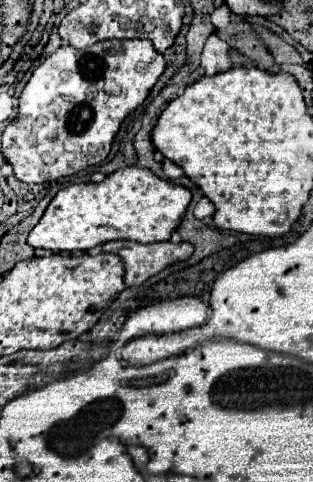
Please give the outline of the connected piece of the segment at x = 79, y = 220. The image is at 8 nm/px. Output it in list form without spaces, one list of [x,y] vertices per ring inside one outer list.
[[[128,166],[108,174],[102,182],[72,184],[62,188],[48,204],[38,226],[30,232],[28,244],[52,252],[88,252],[110,240],[164,242],[180,226],[180,220],[192,200],[188,188],[160,180],[154,172]]]

